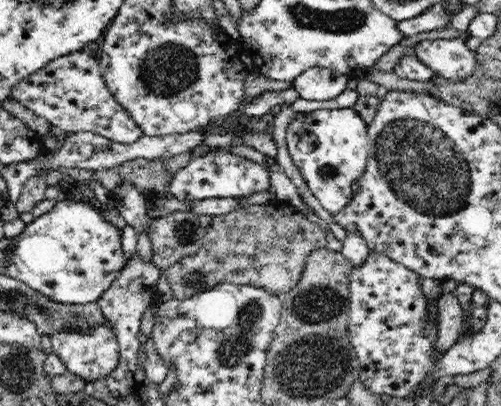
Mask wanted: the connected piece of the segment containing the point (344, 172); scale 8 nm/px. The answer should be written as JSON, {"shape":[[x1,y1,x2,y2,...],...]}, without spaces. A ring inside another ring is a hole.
{"shape":[[351,107,321,108,315,111,295,112,292,116,291,124,287,128,287,146,289,146,289,155,295,163,295,167,301,170,302,176,309,174,307,186,311,188,313,196,319,200,321,206,331,215,337,211,343,210,352,200,355,187,352,186,363,174,368,158,368,125,361,119]]}

